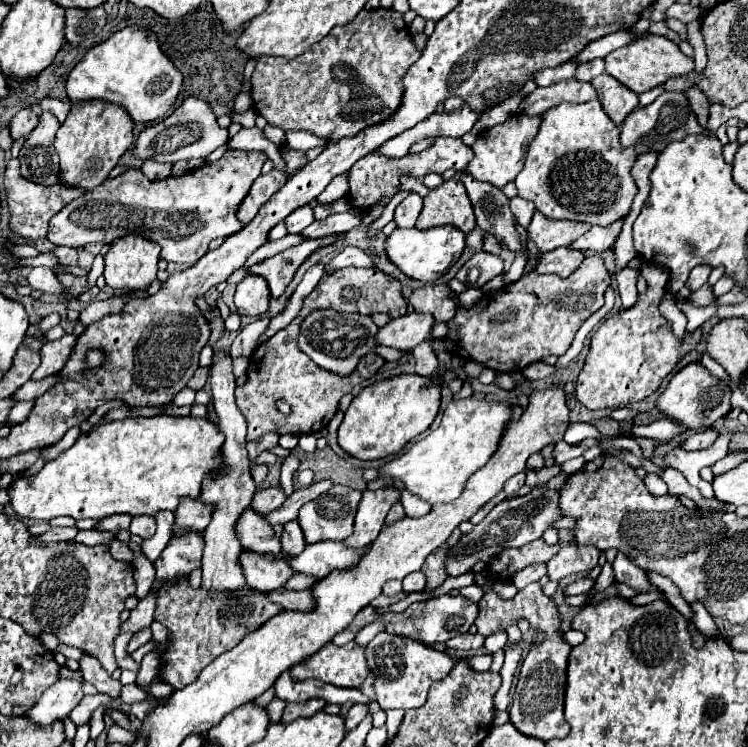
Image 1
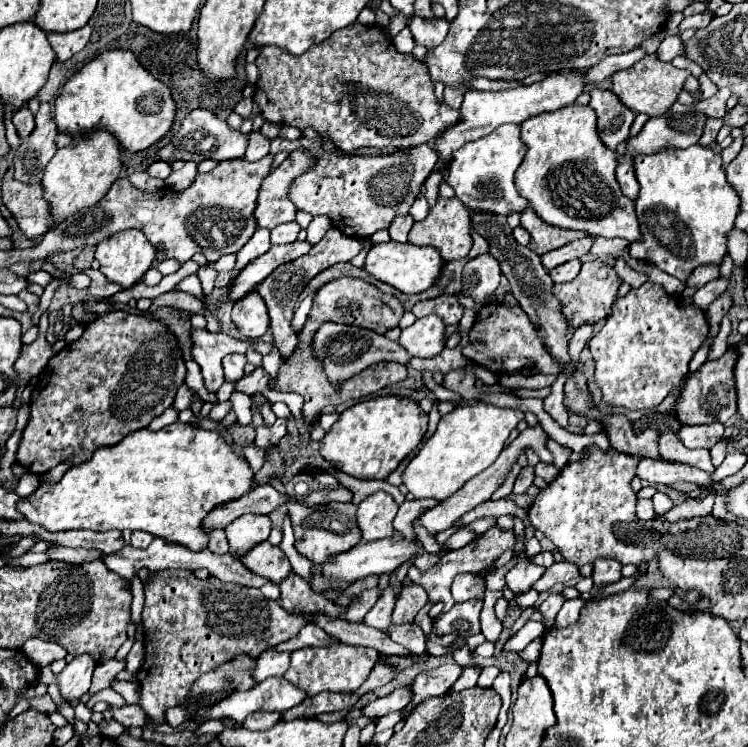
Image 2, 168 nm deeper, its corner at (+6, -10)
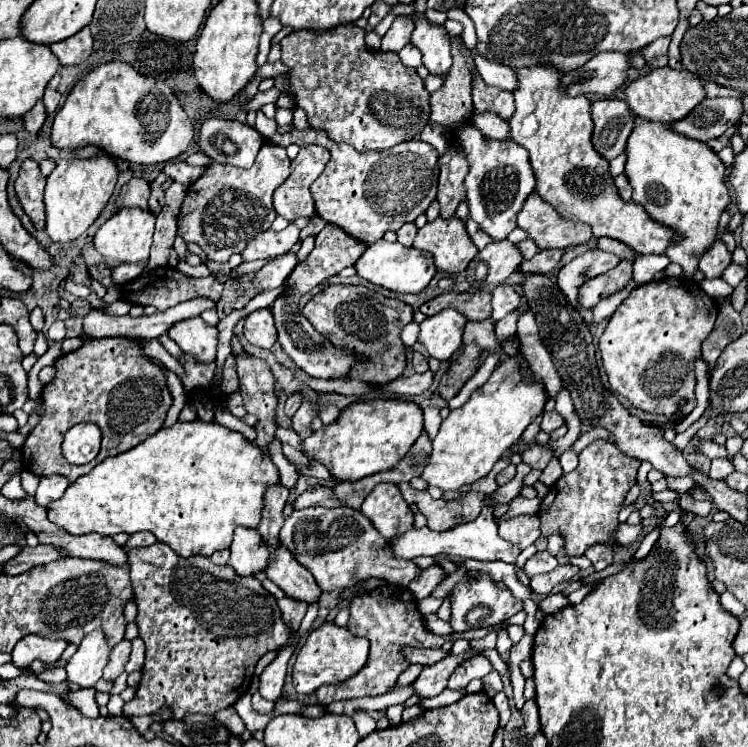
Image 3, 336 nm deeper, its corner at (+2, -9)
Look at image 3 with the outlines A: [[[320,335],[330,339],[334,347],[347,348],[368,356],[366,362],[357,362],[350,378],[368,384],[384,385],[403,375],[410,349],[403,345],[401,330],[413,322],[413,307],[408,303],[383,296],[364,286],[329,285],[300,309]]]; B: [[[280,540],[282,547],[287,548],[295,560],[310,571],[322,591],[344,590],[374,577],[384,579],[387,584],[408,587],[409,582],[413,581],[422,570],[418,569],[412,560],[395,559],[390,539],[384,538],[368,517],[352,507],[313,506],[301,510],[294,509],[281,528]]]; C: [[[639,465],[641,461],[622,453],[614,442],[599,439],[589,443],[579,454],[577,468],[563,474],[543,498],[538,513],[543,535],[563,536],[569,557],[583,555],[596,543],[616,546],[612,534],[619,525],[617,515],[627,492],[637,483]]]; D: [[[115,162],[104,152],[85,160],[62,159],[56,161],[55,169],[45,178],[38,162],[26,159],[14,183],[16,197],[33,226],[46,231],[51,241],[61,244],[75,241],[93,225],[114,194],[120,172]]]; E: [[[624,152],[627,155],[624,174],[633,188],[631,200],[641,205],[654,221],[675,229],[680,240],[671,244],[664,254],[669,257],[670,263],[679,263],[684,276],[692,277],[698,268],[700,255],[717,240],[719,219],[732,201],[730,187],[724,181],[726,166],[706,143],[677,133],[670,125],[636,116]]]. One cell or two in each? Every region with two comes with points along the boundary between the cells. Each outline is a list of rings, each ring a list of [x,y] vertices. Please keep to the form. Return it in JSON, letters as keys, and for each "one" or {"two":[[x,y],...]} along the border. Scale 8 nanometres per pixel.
{"A":"one","B":"one","C":"one","D":{"two":[[46,178],[43,191],[44,229]]},"E":"one"}

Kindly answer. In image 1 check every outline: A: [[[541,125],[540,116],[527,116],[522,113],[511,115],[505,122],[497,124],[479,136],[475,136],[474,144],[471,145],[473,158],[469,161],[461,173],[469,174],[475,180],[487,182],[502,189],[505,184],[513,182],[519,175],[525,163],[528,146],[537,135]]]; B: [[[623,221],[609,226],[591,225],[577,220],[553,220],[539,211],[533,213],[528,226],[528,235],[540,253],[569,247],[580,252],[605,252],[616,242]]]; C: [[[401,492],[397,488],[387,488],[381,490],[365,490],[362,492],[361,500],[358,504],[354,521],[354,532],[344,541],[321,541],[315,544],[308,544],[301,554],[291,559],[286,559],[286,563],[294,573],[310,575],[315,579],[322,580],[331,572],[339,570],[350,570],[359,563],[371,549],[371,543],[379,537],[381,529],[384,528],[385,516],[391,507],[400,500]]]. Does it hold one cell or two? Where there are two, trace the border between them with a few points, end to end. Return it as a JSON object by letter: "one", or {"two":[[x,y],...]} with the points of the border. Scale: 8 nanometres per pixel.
{"A":"one","B":{"two":[[591,225],[579,235],[567,246]]},"C":{"two":[[344,541],[351,548],[359,548],[368,543],[370,544]]}}

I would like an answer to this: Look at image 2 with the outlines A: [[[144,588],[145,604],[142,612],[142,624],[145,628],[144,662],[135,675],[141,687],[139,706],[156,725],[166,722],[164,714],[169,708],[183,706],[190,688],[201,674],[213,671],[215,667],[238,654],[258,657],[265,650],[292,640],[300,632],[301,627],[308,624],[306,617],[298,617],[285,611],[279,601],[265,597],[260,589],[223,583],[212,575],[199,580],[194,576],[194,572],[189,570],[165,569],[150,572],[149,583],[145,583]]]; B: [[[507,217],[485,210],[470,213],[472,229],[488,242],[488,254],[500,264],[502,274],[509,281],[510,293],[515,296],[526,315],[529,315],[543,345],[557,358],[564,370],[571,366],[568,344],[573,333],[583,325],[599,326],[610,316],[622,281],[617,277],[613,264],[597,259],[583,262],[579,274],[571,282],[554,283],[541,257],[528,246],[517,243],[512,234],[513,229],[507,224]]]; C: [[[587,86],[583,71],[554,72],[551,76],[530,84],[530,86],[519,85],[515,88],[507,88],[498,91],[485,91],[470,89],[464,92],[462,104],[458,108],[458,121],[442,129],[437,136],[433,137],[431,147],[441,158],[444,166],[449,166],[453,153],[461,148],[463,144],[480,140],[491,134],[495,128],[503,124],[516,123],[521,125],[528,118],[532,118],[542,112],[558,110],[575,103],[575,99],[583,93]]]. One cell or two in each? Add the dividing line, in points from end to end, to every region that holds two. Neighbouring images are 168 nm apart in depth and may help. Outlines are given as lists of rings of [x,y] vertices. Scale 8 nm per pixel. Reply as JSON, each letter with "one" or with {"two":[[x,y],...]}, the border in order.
{"A":"one","B":{"two":[[554,283],[551,291],[560,304],[562,316],[567,324],[567,328],[572,333]]},"C":"one"}

